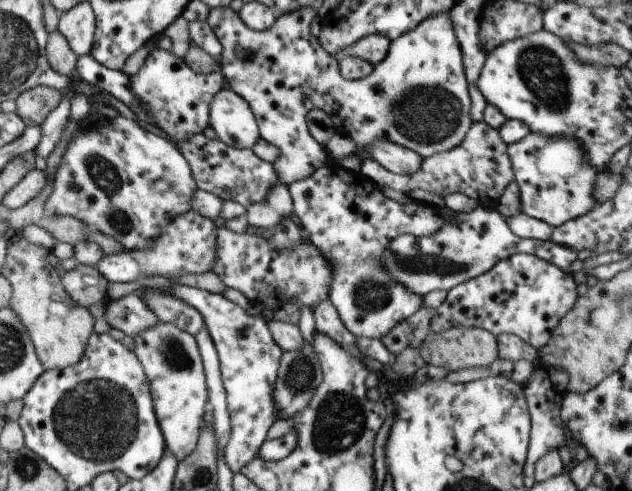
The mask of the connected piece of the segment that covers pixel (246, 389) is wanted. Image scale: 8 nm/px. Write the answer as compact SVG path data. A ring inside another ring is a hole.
M175 282L166 290L166 294L198 309L212 336L219 356L232 426L230 442L224 450L224 456L233 474L241 472L257 457L260 446L268 439L270 427L278 420L278 406L274 406L274 389L283 350L274 342L265 319L248 314L245 308L230 302L230 299L222 295Z

